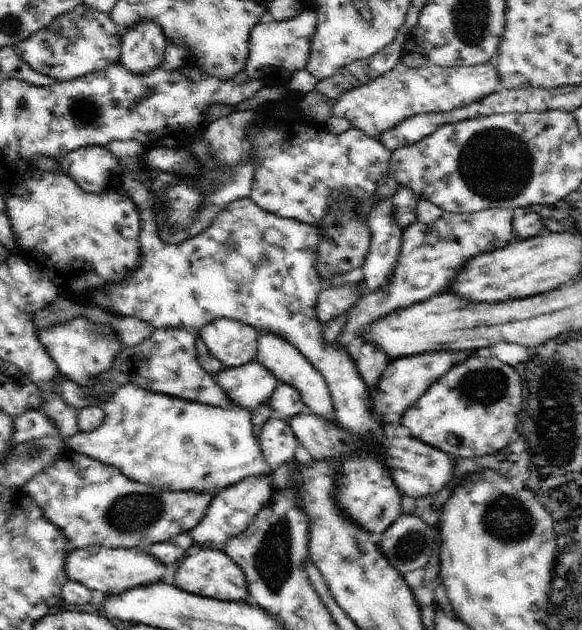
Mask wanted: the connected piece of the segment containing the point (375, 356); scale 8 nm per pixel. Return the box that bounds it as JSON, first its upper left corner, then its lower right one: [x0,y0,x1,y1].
[355,343,390,392]

